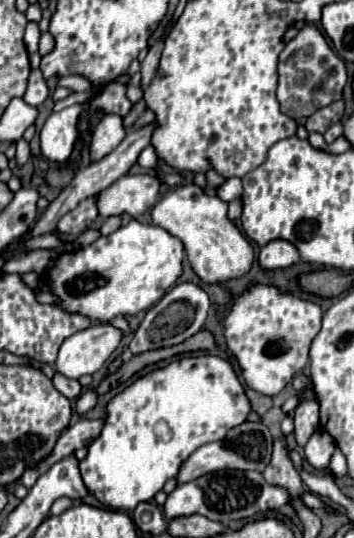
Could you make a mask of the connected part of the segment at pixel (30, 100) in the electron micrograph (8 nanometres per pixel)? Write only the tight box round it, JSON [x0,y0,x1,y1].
[23,70,49,106]

